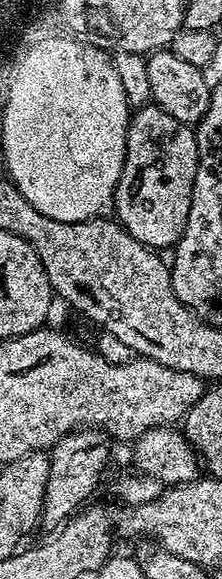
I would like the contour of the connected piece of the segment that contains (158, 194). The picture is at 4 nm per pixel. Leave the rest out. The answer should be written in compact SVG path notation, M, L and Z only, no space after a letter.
M154 103L138 108L129 118L125 166L115 194L116 220L139 243L154 251L165 251L176 246L187 227L187 215L191 211L191 195L197 174L197 134L190 126L171 119L167 111Z

